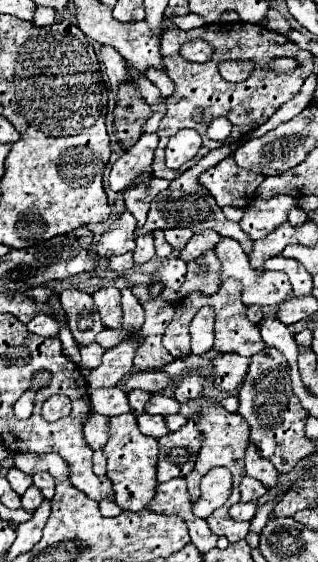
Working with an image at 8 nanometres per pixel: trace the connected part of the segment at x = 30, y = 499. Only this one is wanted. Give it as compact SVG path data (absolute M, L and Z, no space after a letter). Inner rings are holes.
M36 485L28 487L26 493L22 495L22 507L24 507L26 511L34 511L34 509L38 509L42 501L44 501L44 497L42 497L42 493L40 493L40 489L38 489Z

